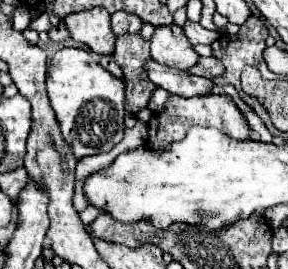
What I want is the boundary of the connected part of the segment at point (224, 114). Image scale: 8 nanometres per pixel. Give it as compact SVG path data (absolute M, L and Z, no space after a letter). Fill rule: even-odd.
M172 95L166 103L166 109L162 113L156 113L150 123L148 123L148 143L152 145L152 149L166 149L166 145L180 141L182 137L186 137L186 131L194 125L200 127L216 127L222 133L230 135L232 139L252 139L250 133L250 125L246 121L246 117L242 115L242 111L234 105L234 101L228 95L208 95L208 97L178 97Z

